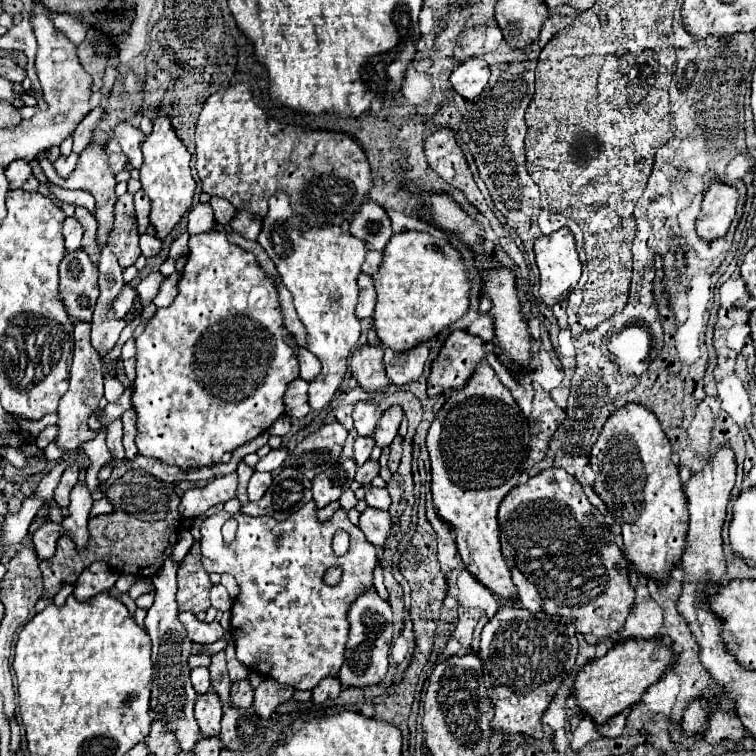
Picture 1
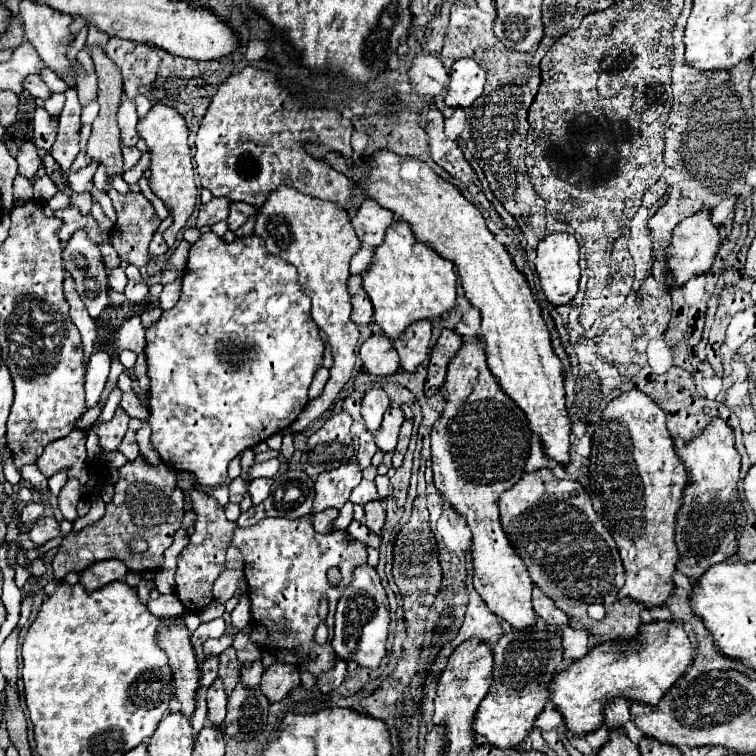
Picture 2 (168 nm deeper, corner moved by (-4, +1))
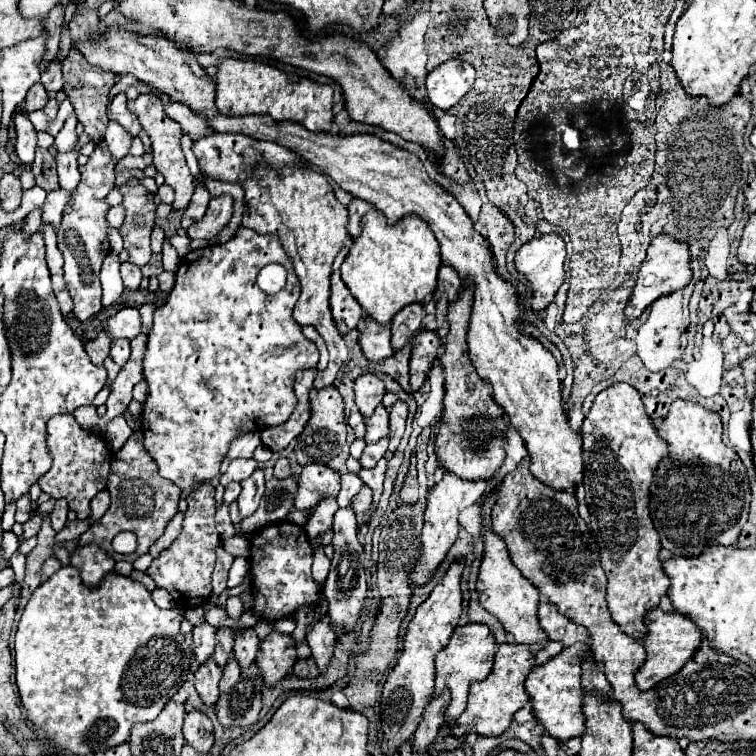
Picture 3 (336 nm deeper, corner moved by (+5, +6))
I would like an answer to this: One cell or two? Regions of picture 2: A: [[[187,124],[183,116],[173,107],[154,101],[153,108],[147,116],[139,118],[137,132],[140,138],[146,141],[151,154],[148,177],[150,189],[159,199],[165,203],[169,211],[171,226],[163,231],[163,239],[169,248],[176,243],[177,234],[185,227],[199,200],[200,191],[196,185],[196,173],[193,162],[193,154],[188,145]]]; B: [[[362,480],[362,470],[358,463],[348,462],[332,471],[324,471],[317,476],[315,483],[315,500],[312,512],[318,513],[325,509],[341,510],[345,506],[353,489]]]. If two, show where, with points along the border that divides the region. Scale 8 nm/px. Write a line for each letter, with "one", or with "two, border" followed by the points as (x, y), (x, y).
A: one
B: one

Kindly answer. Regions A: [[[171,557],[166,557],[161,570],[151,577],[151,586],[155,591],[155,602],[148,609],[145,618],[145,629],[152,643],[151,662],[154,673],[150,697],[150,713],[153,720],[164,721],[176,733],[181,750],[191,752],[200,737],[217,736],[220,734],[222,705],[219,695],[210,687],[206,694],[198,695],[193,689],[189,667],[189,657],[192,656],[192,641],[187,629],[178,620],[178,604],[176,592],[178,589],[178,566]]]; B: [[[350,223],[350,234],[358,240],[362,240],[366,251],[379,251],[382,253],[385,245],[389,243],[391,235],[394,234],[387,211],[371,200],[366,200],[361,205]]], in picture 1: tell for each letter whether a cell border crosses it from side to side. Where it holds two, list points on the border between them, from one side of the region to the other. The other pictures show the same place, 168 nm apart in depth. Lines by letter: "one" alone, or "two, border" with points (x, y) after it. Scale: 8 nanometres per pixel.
A: two, border (198, 695), (193, 706), (193, 714), (201, 735)
B: one

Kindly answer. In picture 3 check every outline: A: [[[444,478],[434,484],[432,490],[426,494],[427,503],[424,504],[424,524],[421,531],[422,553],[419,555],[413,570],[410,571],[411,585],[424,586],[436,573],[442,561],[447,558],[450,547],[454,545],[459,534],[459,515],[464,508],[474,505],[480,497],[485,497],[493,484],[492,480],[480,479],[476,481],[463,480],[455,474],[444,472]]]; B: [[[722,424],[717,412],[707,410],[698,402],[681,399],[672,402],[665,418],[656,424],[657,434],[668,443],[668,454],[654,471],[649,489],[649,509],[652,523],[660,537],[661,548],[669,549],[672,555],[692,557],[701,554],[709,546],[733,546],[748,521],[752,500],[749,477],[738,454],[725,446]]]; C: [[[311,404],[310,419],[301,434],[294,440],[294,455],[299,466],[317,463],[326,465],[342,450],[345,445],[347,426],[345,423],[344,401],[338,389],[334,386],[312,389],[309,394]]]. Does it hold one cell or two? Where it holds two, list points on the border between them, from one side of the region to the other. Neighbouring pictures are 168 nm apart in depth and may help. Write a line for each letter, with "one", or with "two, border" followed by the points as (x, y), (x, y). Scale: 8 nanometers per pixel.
A: one
B: one
C: one

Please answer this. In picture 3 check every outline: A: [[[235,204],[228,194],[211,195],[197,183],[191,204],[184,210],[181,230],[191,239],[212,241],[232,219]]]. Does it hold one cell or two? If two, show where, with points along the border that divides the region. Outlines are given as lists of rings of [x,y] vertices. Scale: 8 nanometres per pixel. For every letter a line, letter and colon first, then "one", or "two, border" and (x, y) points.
A: two, border (213, 196), (209, 200), (203, 215), (185, 229)

